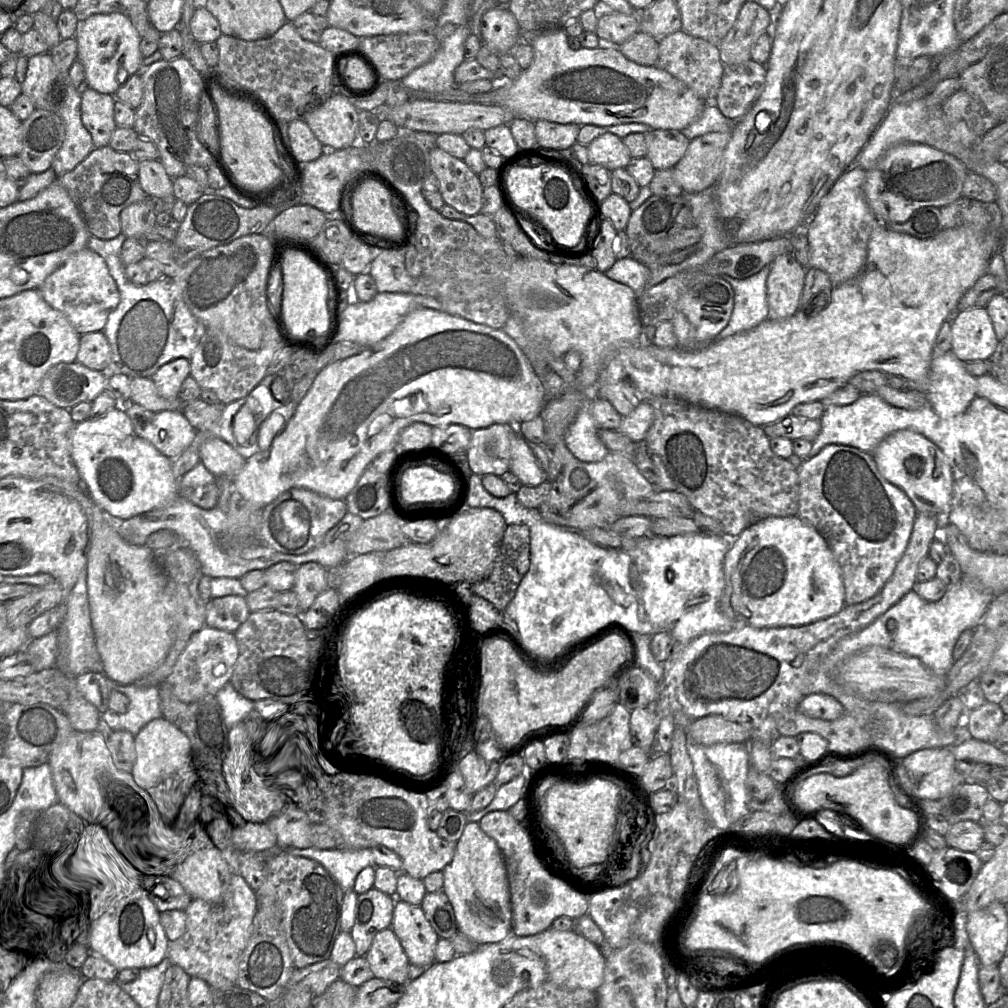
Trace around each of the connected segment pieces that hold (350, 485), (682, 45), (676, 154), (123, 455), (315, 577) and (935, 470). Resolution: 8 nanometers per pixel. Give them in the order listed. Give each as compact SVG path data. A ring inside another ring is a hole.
M418 308L411 311L402 323L386 338L360 354L332 363L323 368L316 376L313 385L298 404L294 415L285 428L274 438L267 450L246 459L242 470L231 479L233 490L240 493L246 500L255 505L266 506L284 492L293 488L302 488L317 494L345 500L346 496L356 486L364 471L381 453L399 448L400 433L414 422L422 422L432 427L463 425L470 430L485 428L492 424L510 423L518 425L538 416L546 403L545 390L542 382L524 352L517 343L502 329L495 329L484 324L450 315L443 311L428 308Z
M679 30L660 40L658 51L656 66L682 81L706 103L715 102L724 69L719 46Z
M653 129L645 133L647 154L655 170L672 169L684 156L690 140L679 130Z
M121 404L100 417L76 423L71 457L91 499L114 522L166 506L179 496L171 459L137 435Z
M315 562L298 566L292 590L299 601L300 613L309 609L316 597L327 588L326 568Z
M904 429L904 430L895 431L892 434L888 435L875 448L875 450L873 451L872 454L873 454L873 457L875 459L875 462L877 464L877 467L878 467L880 473L888 481L890 481L892 484L894 484L895 486L902 489L908 495L908 497L913 502L917 512L928 513L928 514L932 514L932 515L938 517L939 518L939 526L940 526L940 517L944 517L944 515L948 515L948 513L950 512L950 509L952 507L952 504L953 504L953 475L952 475L952 471L951 471L951 467L948 462L948 459L945 456L945 454L942 452L942 450L934 442L932 442L930 439L928 439L924 435L922 435L918 432L912 431L912 430Z

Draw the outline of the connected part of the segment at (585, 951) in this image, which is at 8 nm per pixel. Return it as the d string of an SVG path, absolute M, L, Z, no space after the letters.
M548 929L535 935L547 971L547 980L560 988L597 991L604 981L606 956L592 942L575 930Z

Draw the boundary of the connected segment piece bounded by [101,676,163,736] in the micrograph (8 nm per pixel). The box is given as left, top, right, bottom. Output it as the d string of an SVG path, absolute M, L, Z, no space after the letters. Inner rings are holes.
M108 676L109 694L112 690L124 693L130 700L130 707L125 713L116 713L105 709L101 720L115 730L125 730L136 736L151 720L162 717L158 686L140 686L138 681L130 684L120 684Z

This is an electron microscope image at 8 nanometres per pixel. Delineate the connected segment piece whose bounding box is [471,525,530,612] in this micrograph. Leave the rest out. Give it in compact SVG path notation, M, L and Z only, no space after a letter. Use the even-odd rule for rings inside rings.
M507 525L493 569L485 579L472 583L471 590L503 612L516 594L517 588L530 567L530 530L525 525Z

